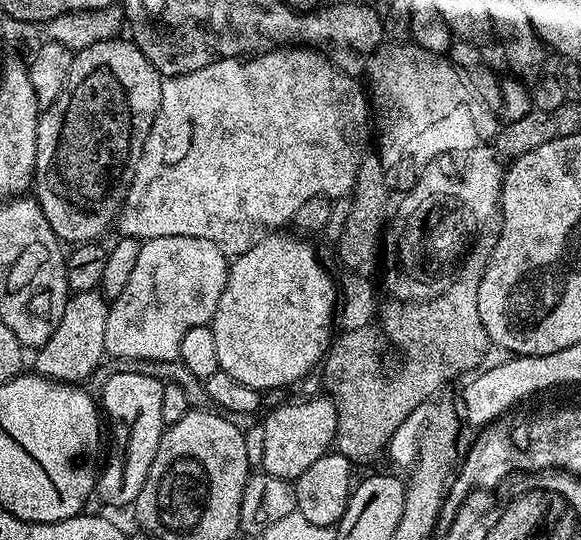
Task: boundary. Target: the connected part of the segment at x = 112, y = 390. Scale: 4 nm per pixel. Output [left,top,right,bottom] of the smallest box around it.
[97,372,164,508]

